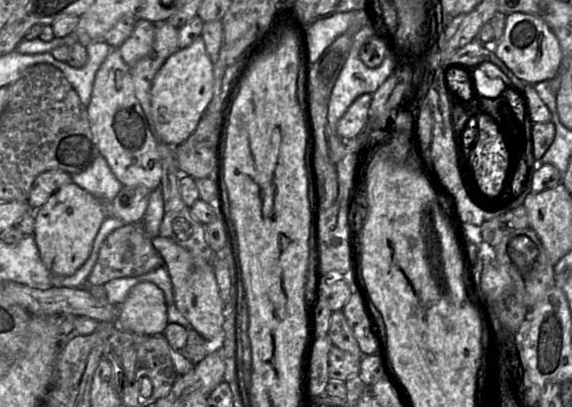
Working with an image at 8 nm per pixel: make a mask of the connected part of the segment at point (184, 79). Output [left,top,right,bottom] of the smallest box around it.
[151,35,213,146]

